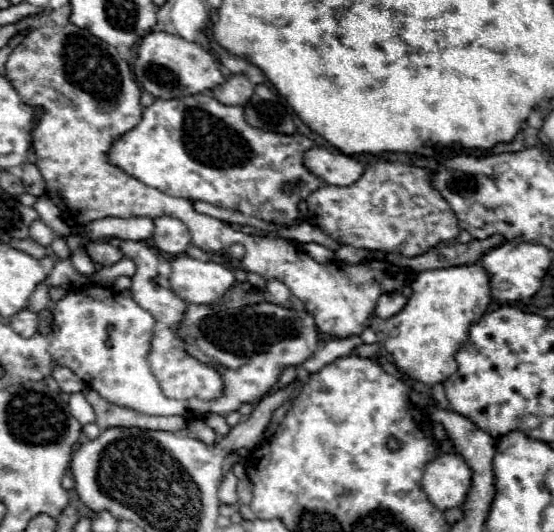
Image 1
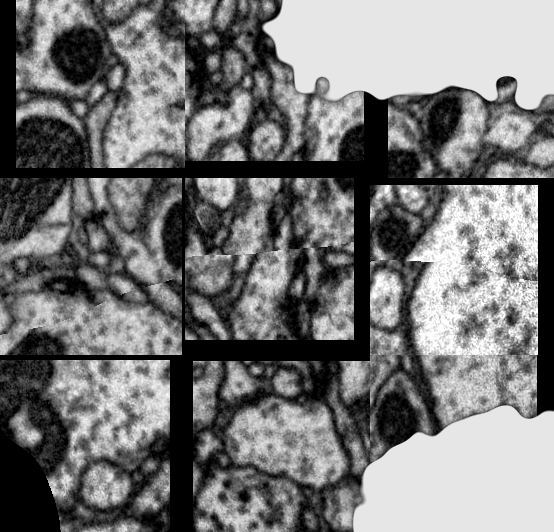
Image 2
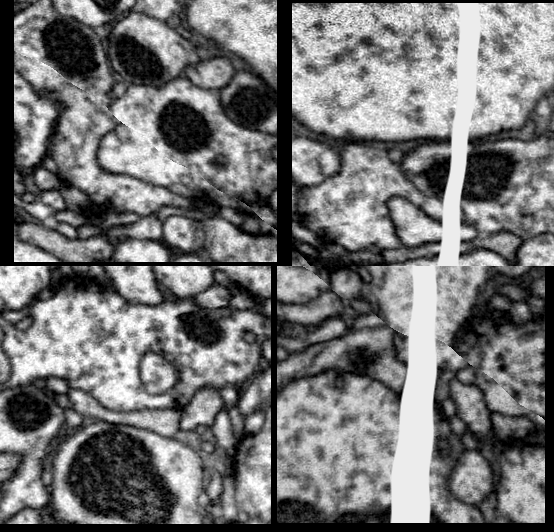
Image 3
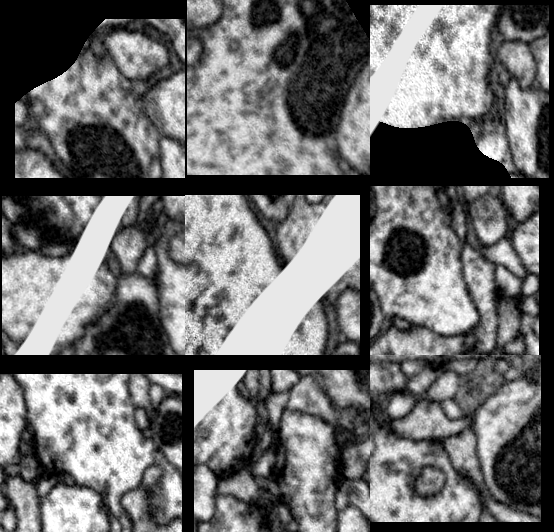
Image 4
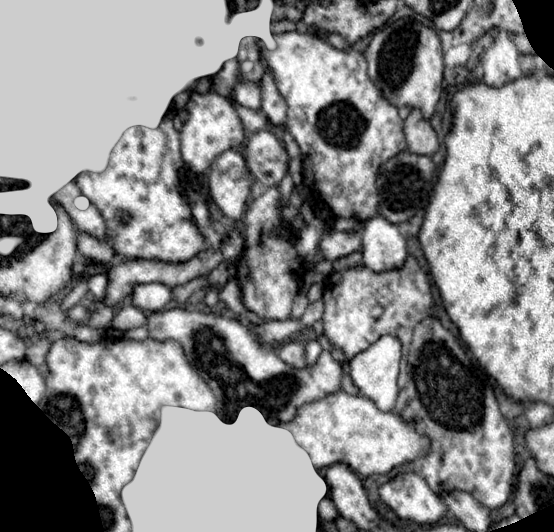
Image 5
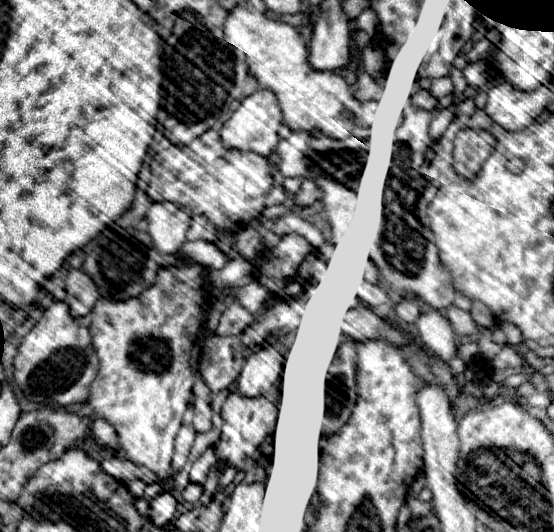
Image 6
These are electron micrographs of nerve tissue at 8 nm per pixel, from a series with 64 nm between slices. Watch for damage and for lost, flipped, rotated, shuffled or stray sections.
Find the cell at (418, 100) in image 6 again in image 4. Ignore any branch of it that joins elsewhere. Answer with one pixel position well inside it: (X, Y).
(127, 245)

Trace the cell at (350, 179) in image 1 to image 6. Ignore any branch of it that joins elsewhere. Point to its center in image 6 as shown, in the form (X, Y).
(169, 222)

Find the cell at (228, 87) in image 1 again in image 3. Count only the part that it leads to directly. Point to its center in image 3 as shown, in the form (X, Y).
(215, 75)

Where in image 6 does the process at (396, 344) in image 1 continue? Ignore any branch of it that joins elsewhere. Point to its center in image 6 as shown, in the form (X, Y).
(273, 53)

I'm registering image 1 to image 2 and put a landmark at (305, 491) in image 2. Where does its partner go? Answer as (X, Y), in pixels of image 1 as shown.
(493, 309)

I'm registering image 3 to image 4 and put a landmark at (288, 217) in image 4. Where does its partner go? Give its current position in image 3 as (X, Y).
(391, 164)

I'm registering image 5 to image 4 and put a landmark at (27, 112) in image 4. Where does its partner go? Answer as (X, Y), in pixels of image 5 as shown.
(519, 444)

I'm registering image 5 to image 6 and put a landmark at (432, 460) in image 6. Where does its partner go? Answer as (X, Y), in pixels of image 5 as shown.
(72, 191)

